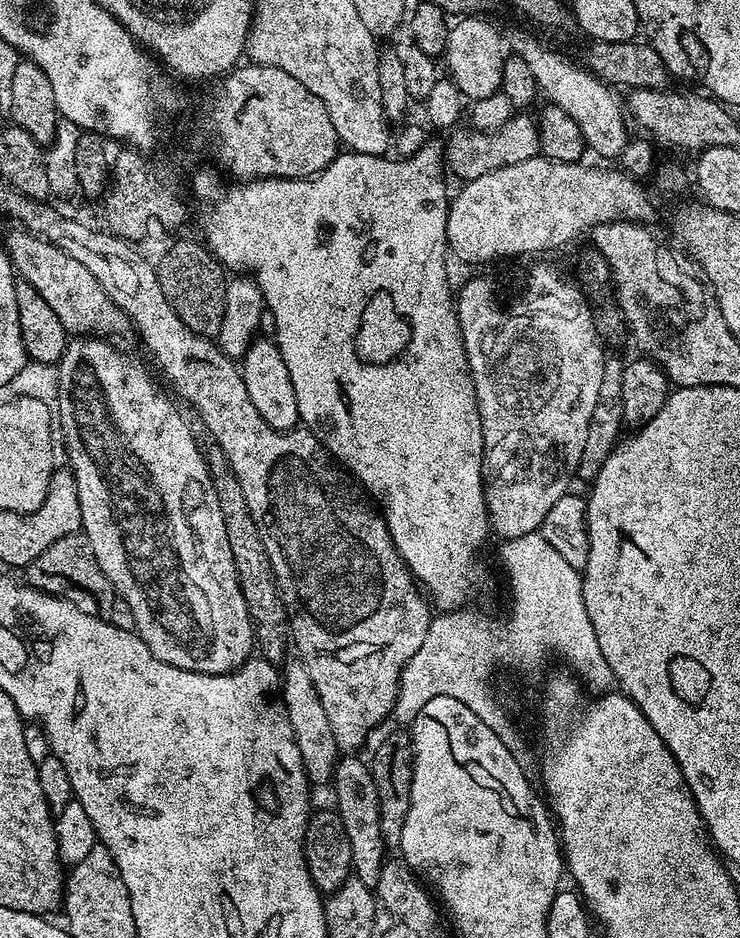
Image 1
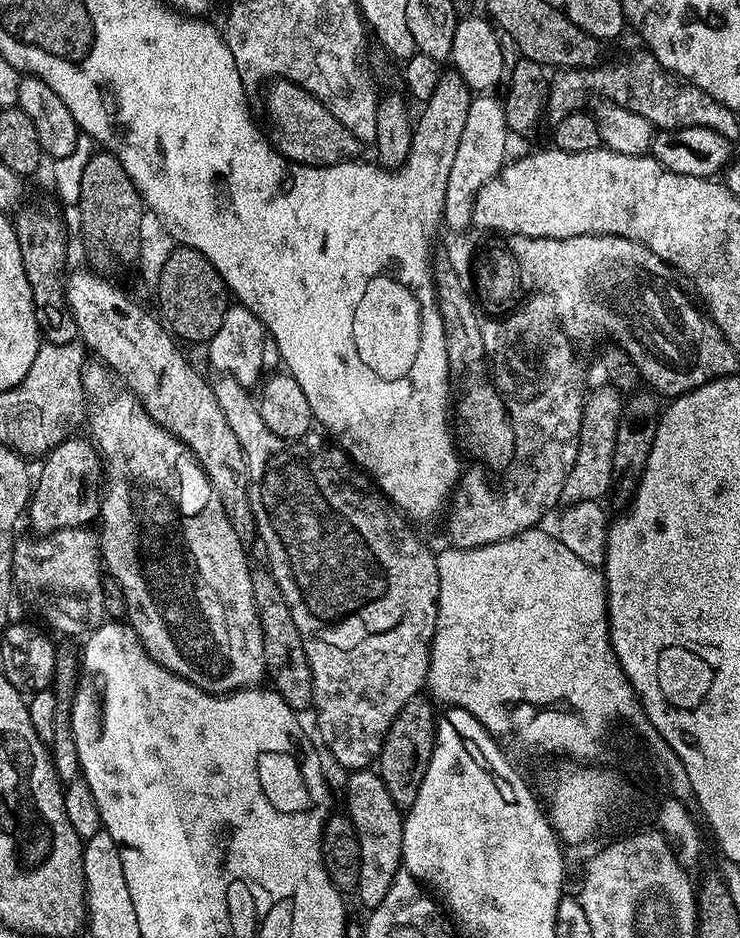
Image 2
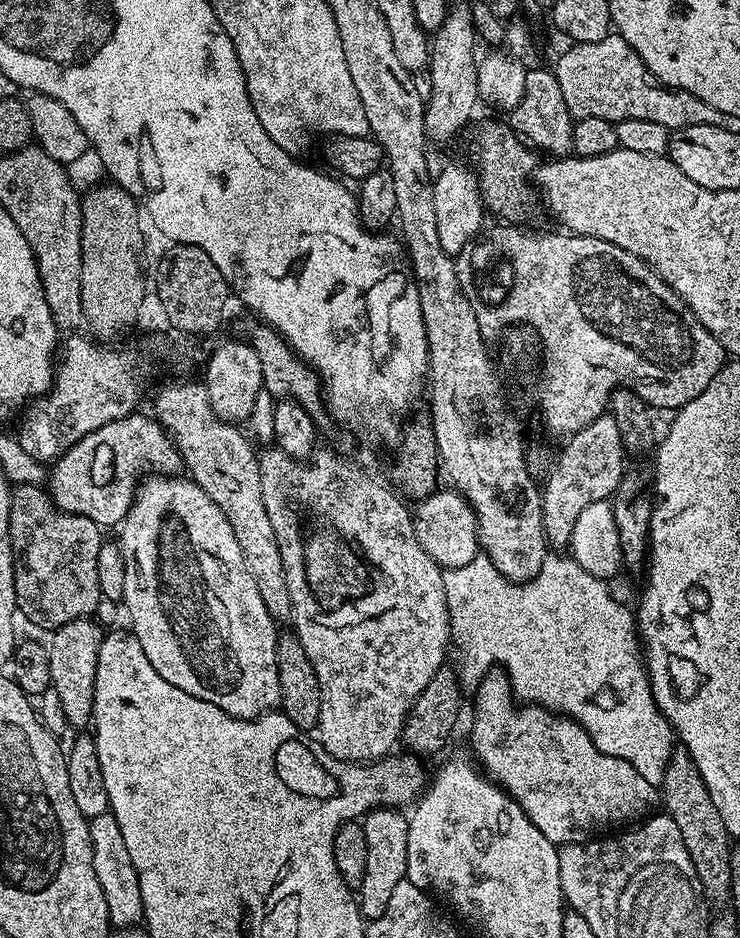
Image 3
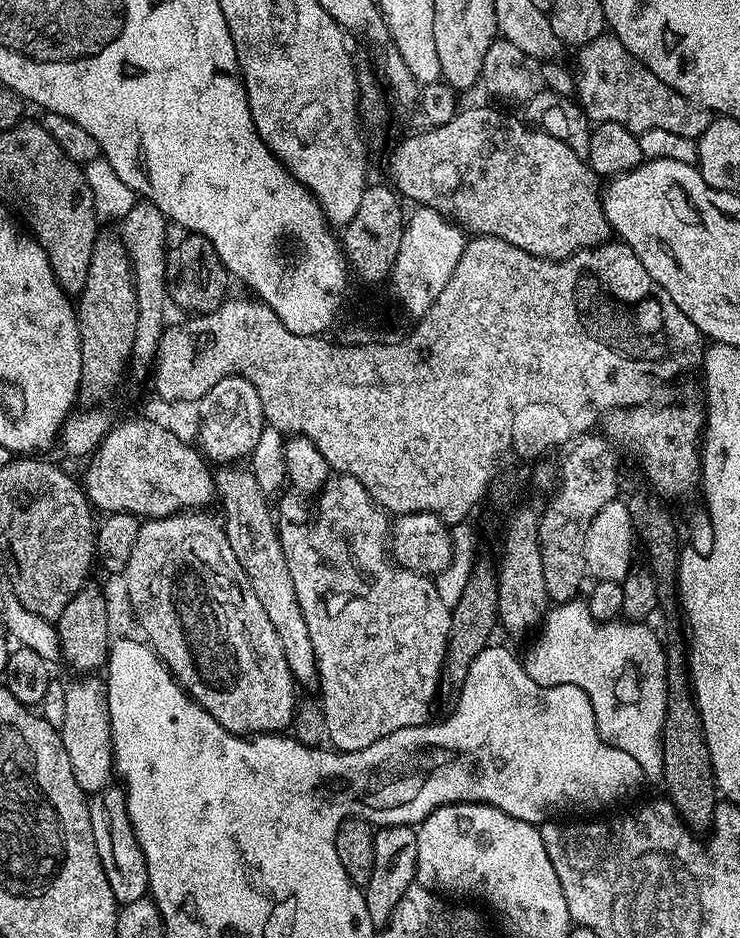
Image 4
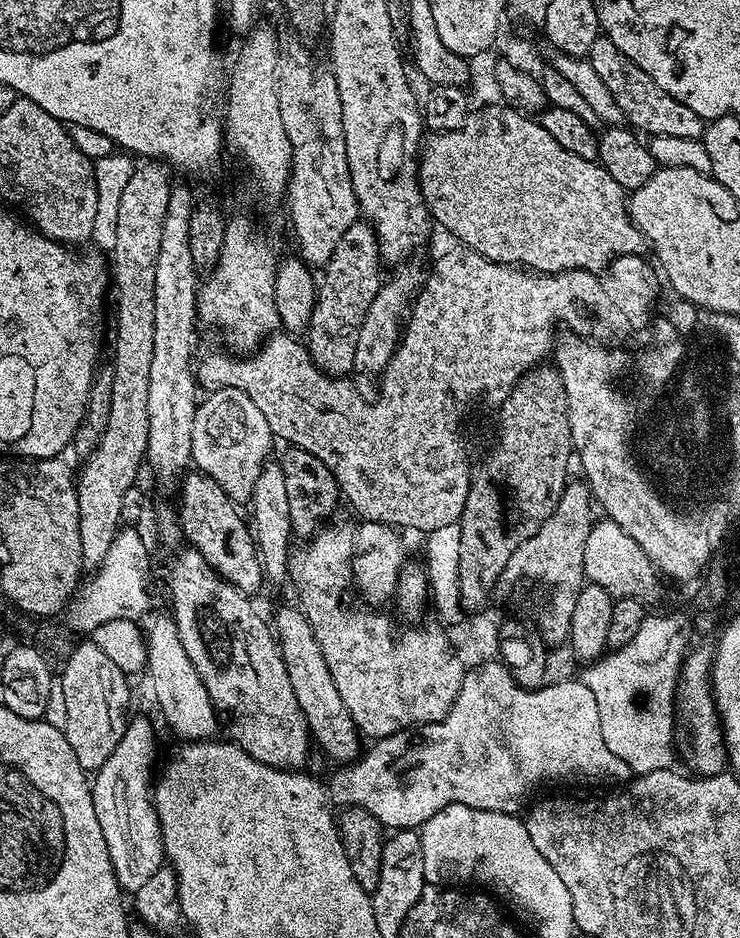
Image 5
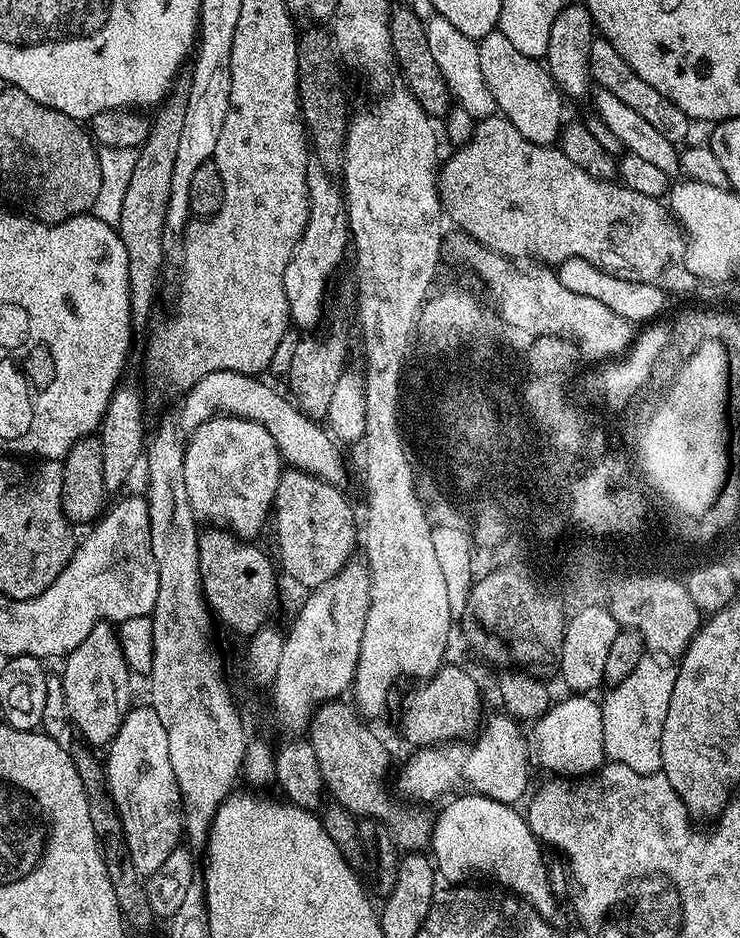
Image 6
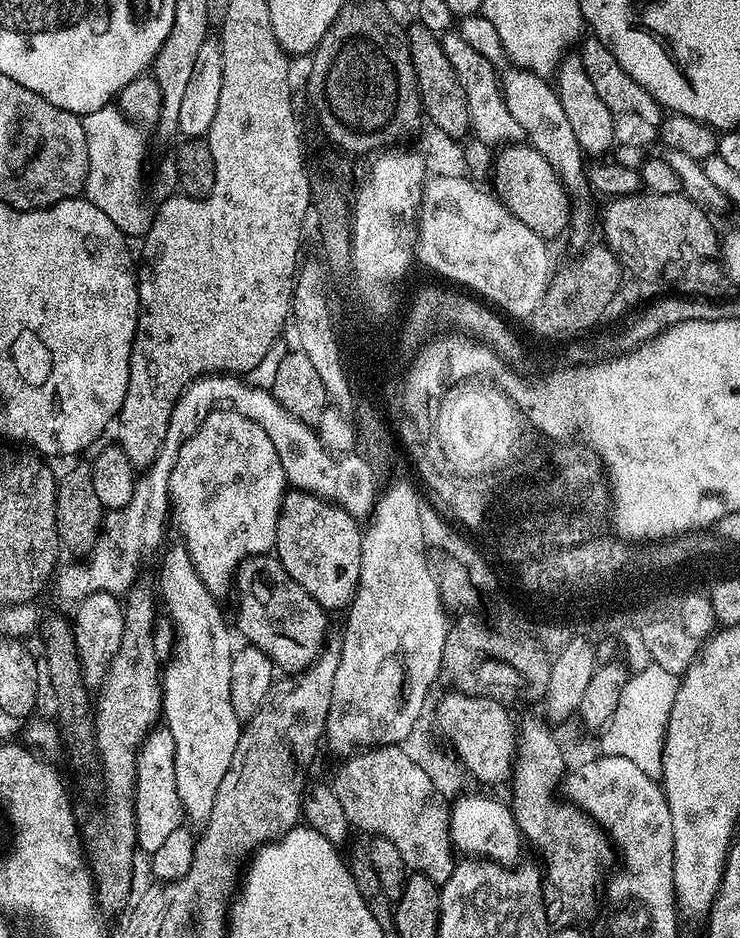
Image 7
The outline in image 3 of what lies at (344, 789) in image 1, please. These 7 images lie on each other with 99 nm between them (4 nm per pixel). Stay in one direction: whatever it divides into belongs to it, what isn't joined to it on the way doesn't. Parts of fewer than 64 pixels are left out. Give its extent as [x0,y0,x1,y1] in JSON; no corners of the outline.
[358,806,409,922]

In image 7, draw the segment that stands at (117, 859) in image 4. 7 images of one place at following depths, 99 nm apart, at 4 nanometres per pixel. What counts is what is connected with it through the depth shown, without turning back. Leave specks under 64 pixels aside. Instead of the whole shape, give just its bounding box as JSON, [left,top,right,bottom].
[136,726,186,854]

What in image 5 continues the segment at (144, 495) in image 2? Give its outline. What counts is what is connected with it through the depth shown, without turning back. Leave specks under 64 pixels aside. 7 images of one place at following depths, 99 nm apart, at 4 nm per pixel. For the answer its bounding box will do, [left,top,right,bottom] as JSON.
[168,550,310,770]

